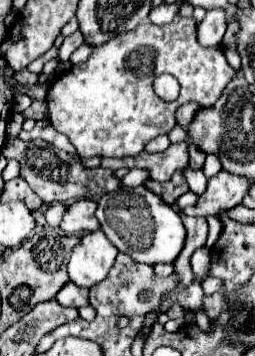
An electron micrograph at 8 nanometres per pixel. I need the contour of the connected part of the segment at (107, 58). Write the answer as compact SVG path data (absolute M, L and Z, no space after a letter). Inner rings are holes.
M177 17L173 23L157 27L151 23L141 23L137 29L123 33L121 37L113 37L113 41L107 41L105 45L99 45L93 49L87 61L73 65L65 75L53 81L53 85L47 89L47 111L51 125L67 135L71 143L77 149L77 155L81 159L87 157L135 157L143 151L145 143L151 141L157 135L167 135L171 127L175 125L175 111L189 101L199 103L201 107L213 105L225 85L235 77L235 71L229 67L221 47L201 47L197 43L197 25L195 21ZM161 73L171 73L179 85L181 95L177 101L167 103L161 101L153 91L153 81Z

